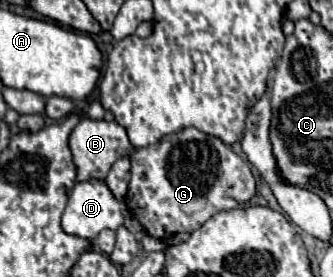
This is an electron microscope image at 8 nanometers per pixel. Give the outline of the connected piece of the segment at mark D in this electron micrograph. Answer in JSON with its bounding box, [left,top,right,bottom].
[61,180,125,240]

